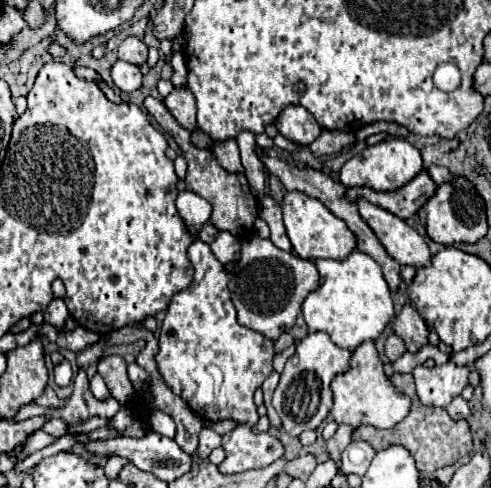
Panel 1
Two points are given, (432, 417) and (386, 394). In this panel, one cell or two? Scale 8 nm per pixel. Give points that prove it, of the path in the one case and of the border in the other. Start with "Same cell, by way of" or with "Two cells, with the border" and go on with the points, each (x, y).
Two cells, with the border (362, 426), (370, 425), (381, 429), (393, 428), (408, 415), (411, 401), (409, 401), (408, 396), (394, 388), (391, 380)

